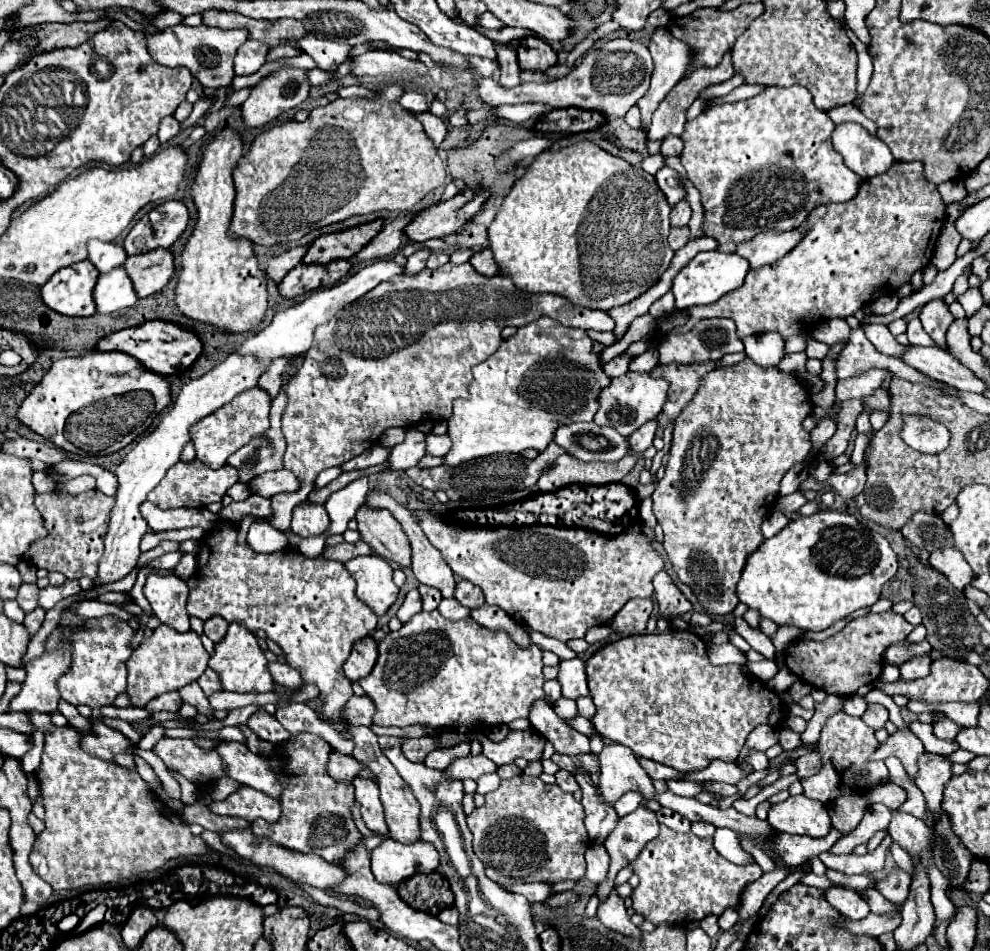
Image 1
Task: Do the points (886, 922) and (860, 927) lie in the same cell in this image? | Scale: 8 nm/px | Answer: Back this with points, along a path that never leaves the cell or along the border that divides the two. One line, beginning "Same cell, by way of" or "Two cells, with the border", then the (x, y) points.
Same cell, by way of (873, 923)

